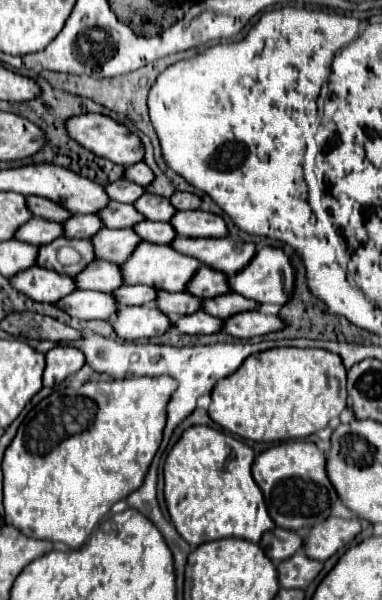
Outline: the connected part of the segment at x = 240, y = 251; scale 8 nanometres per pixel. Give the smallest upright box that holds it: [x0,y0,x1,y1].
[171,238,255,276]

